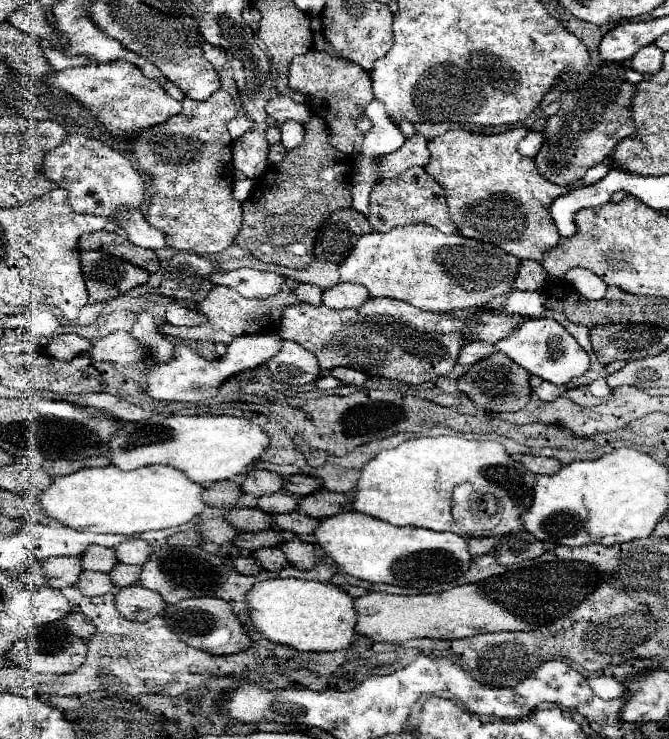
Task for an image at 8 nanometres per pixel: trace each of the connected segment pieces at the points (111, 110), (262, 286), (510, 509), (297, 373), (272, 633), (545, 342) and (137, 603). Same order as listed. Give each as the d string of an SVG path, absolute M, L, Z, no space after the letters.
M113 60L107 64L93 62L81 68L63 70L59 72L59 90L71 94L111 136L117 138L133 138L147 128L165 124L171 116L183 110L181 102L171 98L159 82L147 78L137 66L125 60Z
M239 268L233 272L214 273L209 280L215 285L233 286L245 298L265 298L279 292L283 276L275 272L259 272L253 268Z
M463 436L413 438L413 440L399 444L397 448L381 450L375 458L371 458L361 468L359 482L353 490L351 510L379 518L379 520L385 520L385 522L395 524L395 526L419 526L419 528L429 528L429 530L437 530L437 532L459 534L461 530L455 524L453 514L451 514L451 494L453 494L453 488L463 484L463 482L473 484L475 490L487 490L487 492L495 494L499 500L499 506L501 506L499 522L497 522L495 530L489 530L483 536L501 536L501 534L509 534L509 532L521 528L519 514L523 510L527 510L527 506L531 504L531 490L535 484L535 474L531 474L517 460L513 460L499 442L465 440Z
M283 342L281 352L267 366L273 378L285 384L313 384L321 376L317 358L297 342Z
M297 578L263 580L247 592L251 626L267 640L295 650L343 650L355 638L353 598L333 584L307 582Z
M529 318L527 322L517 326L513 330L513 334L509 334L507 338L503 338L495 344L471 342L467 348L461 350L457 362L471 366L471 364L491 356L493 352L503 352L507 358L511 358L513 362L523 366L529 374L535 374L557 386L567 384L571 378L583 376L589 370L589 362L591 362L589 354L577 344L577 340L559 322L555 322L551 318Z
M133 584L133 586L125 586L115 592L115 608L127 620L145 622L161 614L165 608L165 602L161 600L157 592L147 590L139 584Z

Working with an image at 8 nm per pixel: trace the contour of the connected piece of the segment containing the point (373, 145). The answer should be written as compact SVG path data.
M373 100L365 108L365 114L371 120L371 132L365 134L365 140L361 146L363 156L385 156L403 146L405 136L399 130L399 126L395 126L387 118L387 112L381 102Z

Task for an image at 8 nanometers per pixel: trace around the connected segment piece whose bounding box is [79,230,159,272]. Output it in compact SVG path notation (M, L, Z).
M107 230L83 234L79 238L79 250L101 250L101 252L119 256L135 266L141 266L147 272L157 272L157 268L159 268L157 254L153 250L143 250L143 248L135 246L133 242L129 242L127 238L123 238L121 234L107 232Z

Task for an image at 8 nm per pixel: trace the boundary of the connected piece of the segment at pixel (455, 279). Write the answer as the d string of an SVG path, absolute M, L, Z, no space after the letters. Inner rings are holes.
M407 224L397 226L387 234L369 232L359 238L351 254L339 264L339 280L361 284L371 296L391 296L409 302L421 310L431 312L451 312L459 308L479 308L489 304L495 296L511 290L517 276L519 260L491 244L465 238L461 234L443 234L427 224Z

